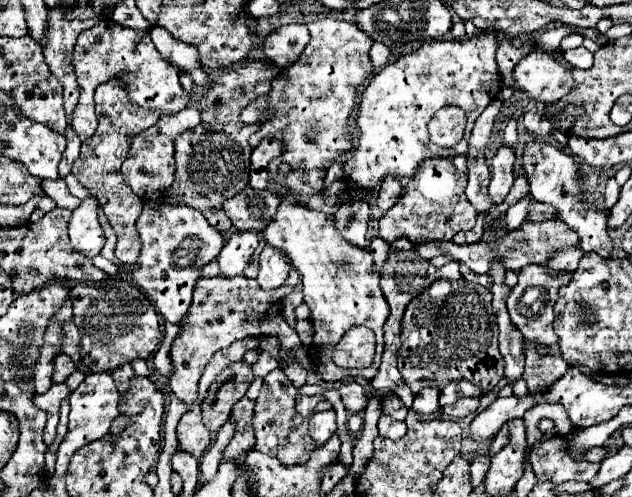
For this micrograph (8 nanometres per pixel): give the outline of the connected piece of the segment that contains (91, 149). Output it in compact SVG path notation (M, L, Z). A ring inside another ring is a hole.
M117 77L97 87L95 103L97 103L99 127L97 127L97 131L91 139L81 143L81 153L79 153L77 161L73 163L71 173L79 179L79 183L83 187L87 187L91 191L91 195L95 195L99 199L101 209L105 211L105 217L113 225L113 229L117 233L115 257L121 263L135 263L137 257L139 257L139 251L141 251L141 239L139 239L139 233L135 229L135 223L137 223L137 217L141 215L143 201L123 183L121 163L127 157L133 135L137 131L143 131L143 129L155 125L159 121L161 113L149 111L145 107L131 103L127 89L125 89L125 83Z

